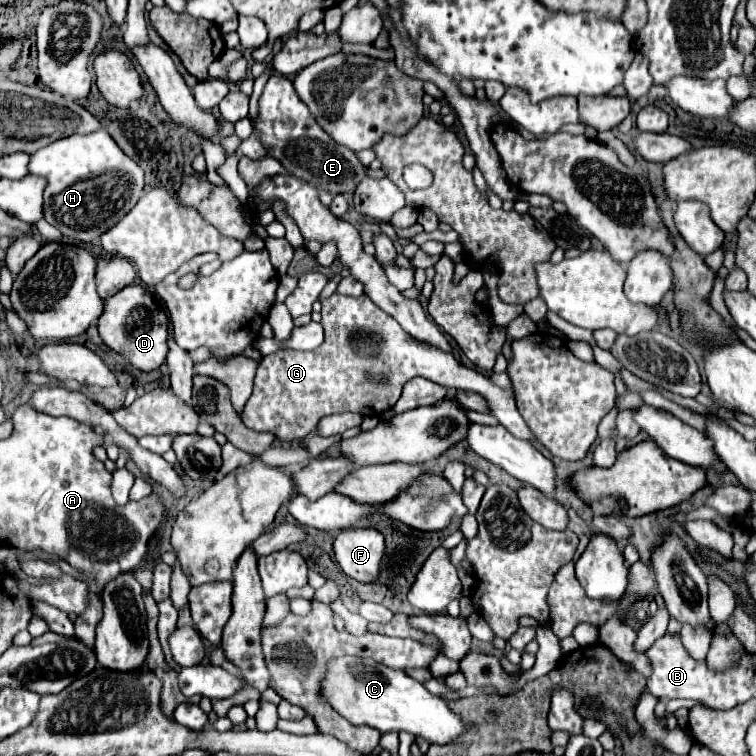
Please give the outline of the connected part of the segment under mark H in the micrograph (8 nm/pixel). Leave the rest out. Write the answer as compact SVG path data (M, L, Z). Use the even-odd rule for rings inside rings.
M101 128L93 134L61 138L31 156L29 172L49 180L45 188L45 220L75 242L95 242L121 220L141 198L145 174Z

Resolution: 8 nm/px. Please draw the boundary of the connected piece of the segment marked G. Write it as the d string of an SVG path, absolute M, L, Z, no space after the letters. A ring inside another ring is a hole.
M331 294L321 300L325 328L325 342L311 350L277 350L275 354L263 356L253 394L245 406L243 422L247 428L259 432L273 432L279 440L293 442L303 440L315 424L329 414L337 412L357 412L361 416L379 416L385 410L393 408L401 396L401 388L413 376L427 376L447 388L473 390L487 398L493 416L509 428L517 438L531 440L535 438L527 428L525 420L517 412L515 396L509 390L495 386L487 376L475 372L467 366L461 366L453 354L443 352L427 342L415 340L409 336L395 318L377 308L369 296L341 296ZM381 374L383 382L373 382L367 376Z

